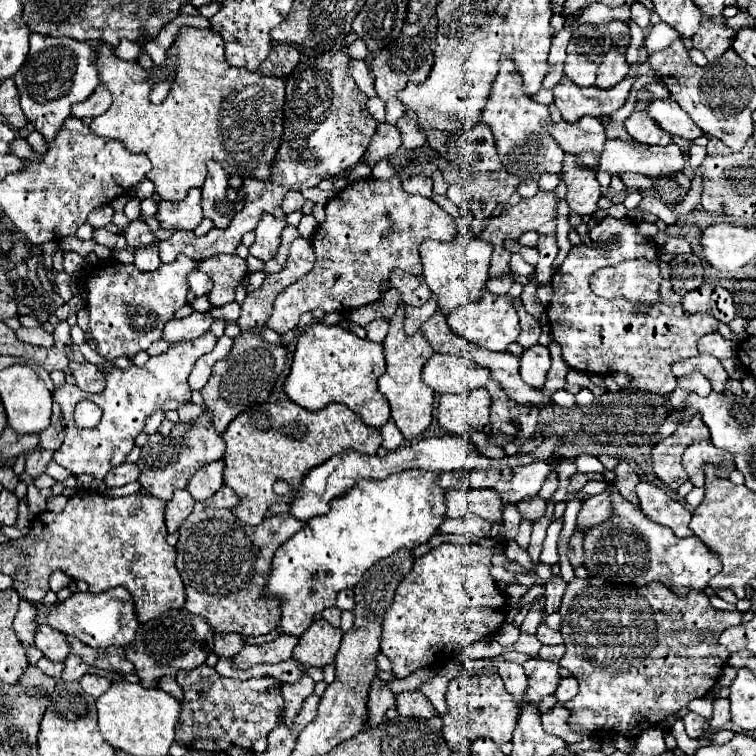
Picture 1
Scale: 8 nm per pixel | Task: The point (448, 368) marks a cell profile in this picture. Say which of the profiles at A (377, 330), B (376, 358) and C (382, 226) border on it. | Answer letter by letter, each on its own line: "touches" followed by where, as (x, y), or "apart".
A: apart
B: apart
C: apart

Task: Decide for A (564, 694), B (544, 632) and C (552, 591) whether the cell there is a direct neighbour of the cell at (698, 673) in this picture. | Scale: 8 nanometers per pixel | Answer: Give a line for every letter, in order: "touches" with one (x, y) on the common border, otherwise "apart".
A: touches (578, 689)
B: touches (562, 636)
C: touches (562, 597)

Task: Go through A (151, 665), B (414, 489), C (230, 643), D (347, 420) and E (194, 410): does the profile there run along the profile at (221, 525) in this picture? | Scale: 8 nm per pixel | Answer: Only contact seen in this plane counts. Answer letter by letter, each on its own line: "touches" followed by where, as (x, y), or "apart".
A: touches (201, 618)
B: touches (270, 572)
C: touches (231, 632)
D: touches (238, 504)
E: apart

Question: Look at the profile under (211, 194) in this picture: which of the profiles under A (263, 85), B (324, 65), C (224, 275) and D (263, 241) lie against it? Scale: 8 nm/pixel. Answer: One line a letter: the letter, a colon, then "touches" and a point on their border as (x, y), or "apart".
A: touches (220, 165)
B: touches (228, 224)
C: apart
D: apart

